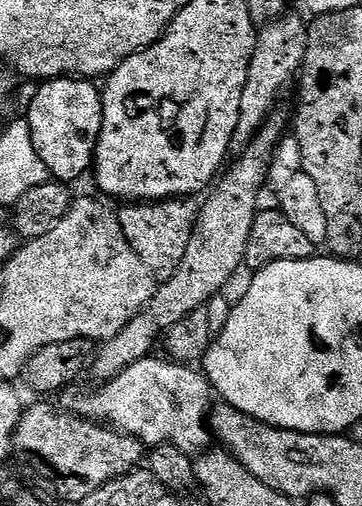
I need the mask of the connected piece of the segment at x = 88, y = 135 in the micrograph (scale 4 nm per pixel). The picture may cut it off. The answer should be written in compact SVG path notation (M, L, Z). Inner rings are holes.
M55 77L44 81L29 104L25 118L30 126L31 141L41 162L45 163L48 173L57 180L68 180L90 169L103 125L103 102L100 89L95 88L90 79L82 77Z

